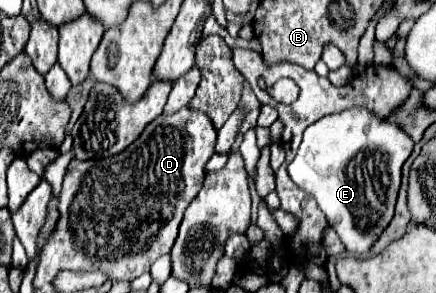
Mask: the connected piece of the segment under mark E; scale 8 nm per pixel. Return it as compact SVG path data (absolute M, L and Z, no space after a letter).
M352 107L342 113L322 117L310 127L306 127L298 153L294 161L288 165L288 175L298 187L308 191L316 199L318 207L328 219L328 225L336 229L342 243L346 245L346 251L362 255L370 251L370 247L386 229L386 225L390 223L394 215L402 165L410 157L412 147L414 147L414 141L398 125L386 119L380 119L378 115L370 113L364 107Z

